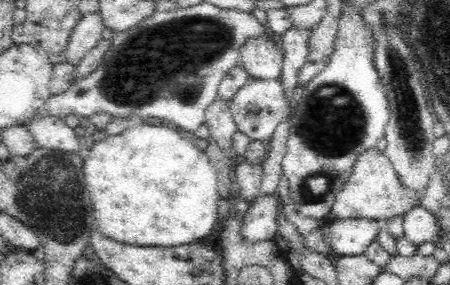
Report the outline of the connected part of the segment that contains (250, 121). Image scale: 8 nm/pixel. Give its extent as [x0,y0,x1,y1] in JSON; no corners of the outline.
[229,80,284,142]

